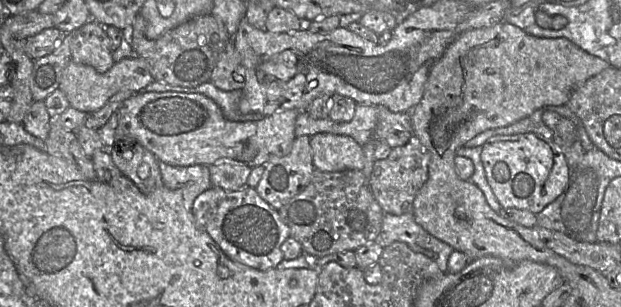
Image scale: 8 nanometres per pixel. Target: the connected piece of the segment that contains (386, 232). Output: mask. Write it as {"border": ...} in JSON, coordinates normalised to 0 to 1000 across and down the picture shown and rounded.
{"border":[[[618,694],[614,752],[604,782],[617,808],[638,785],[651,788],[665,818],[699,847],[713,889],[720,889],[721,844],[731,814],[728,801],[678,739],[663,694],[647,700]]]}

